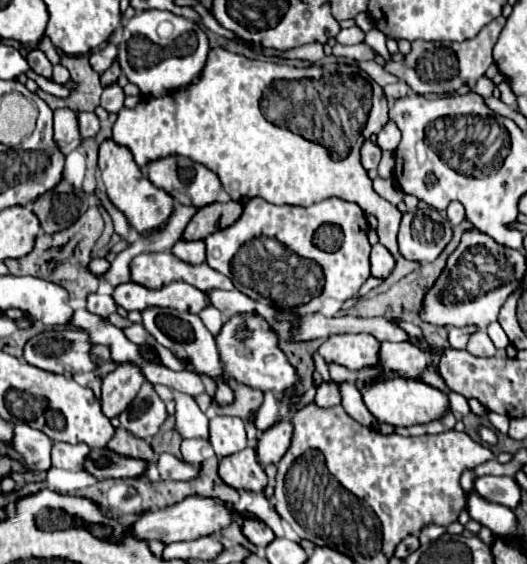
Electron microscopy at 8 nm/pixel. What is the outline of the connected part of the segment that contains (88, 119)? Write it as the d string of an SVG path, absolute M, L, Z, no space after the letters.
M79 113L77 123L79 123L79 131L83 137L93 137L99 131L99 119L95 113Z

